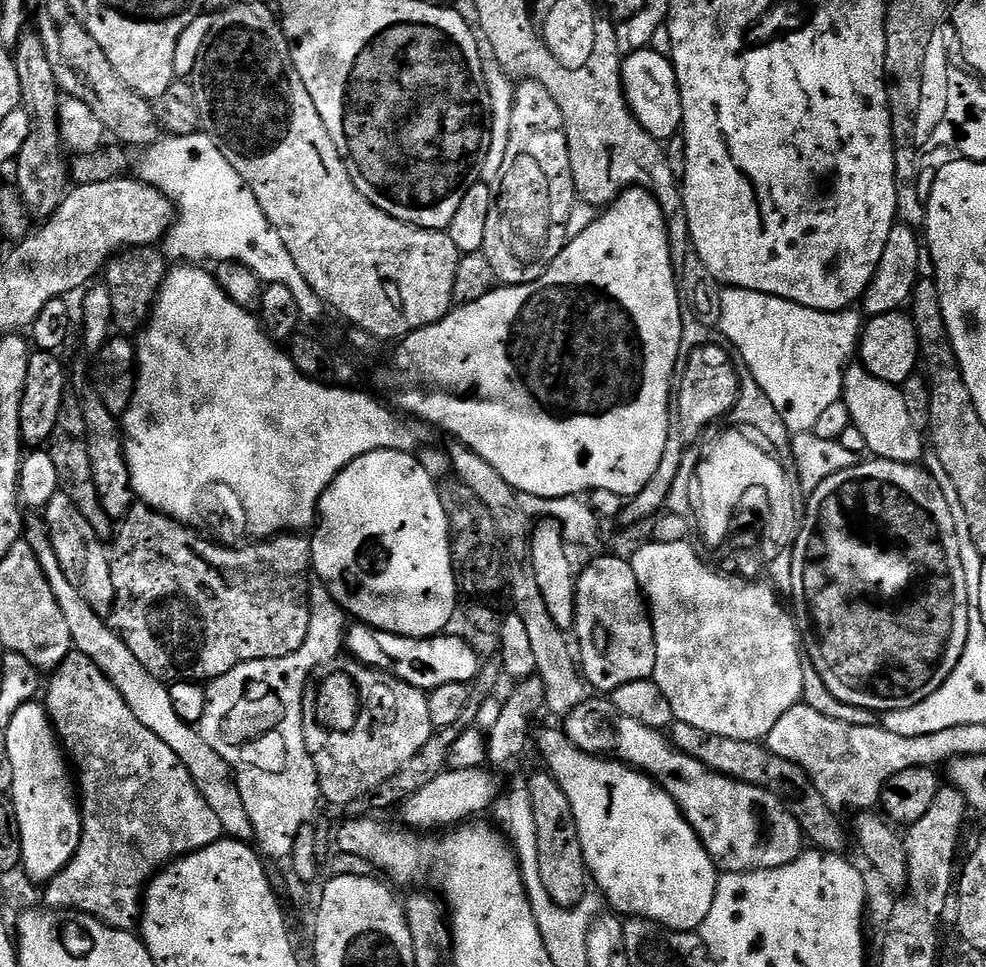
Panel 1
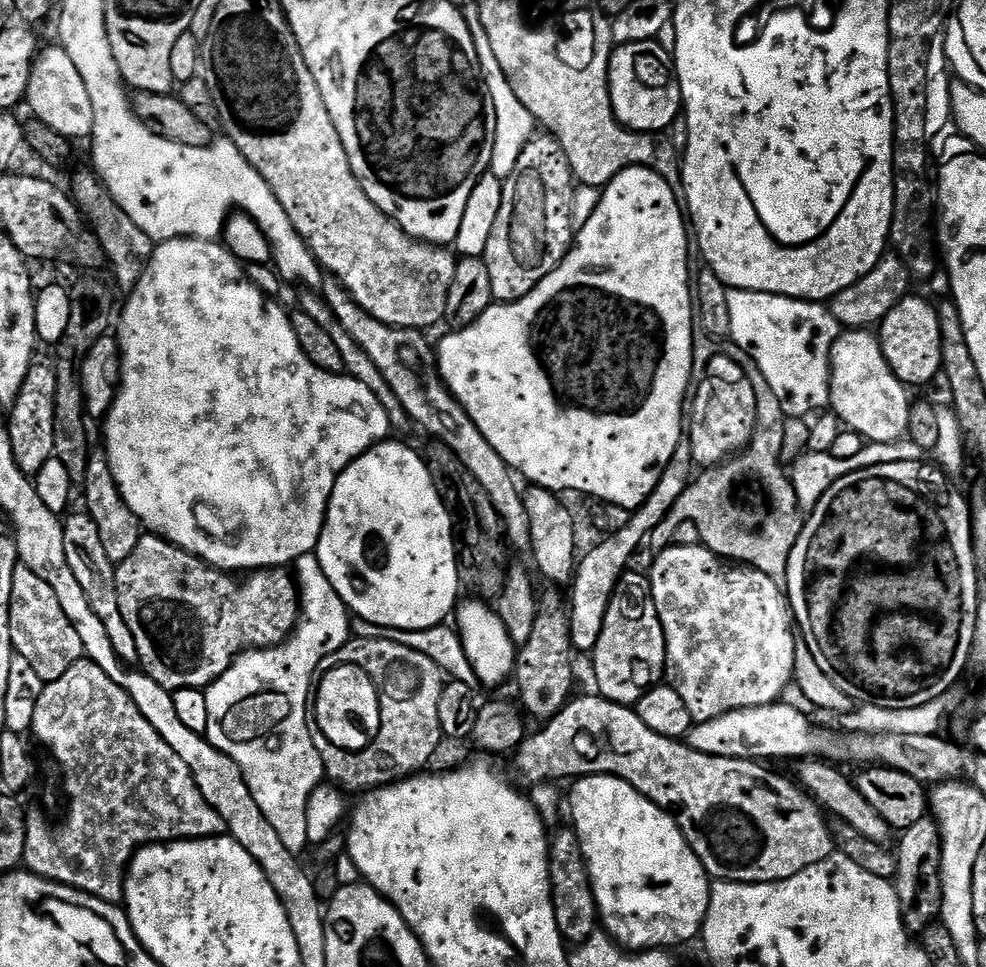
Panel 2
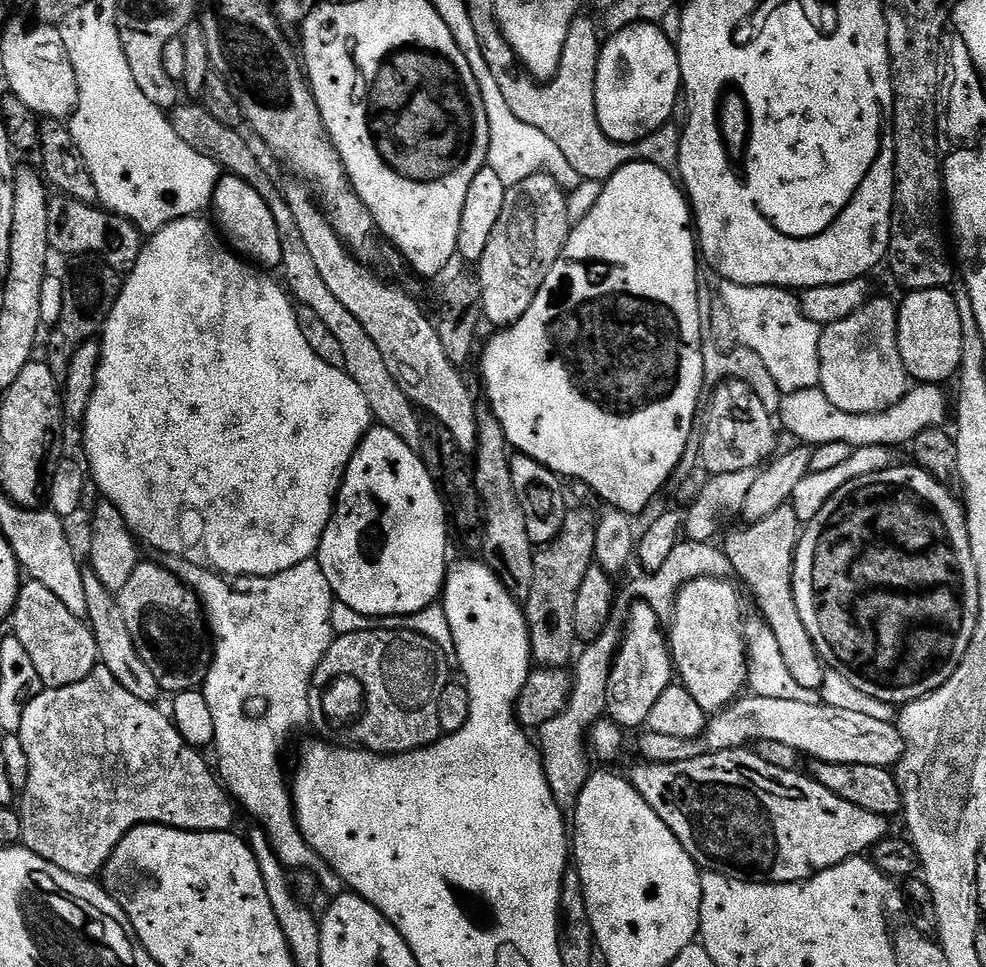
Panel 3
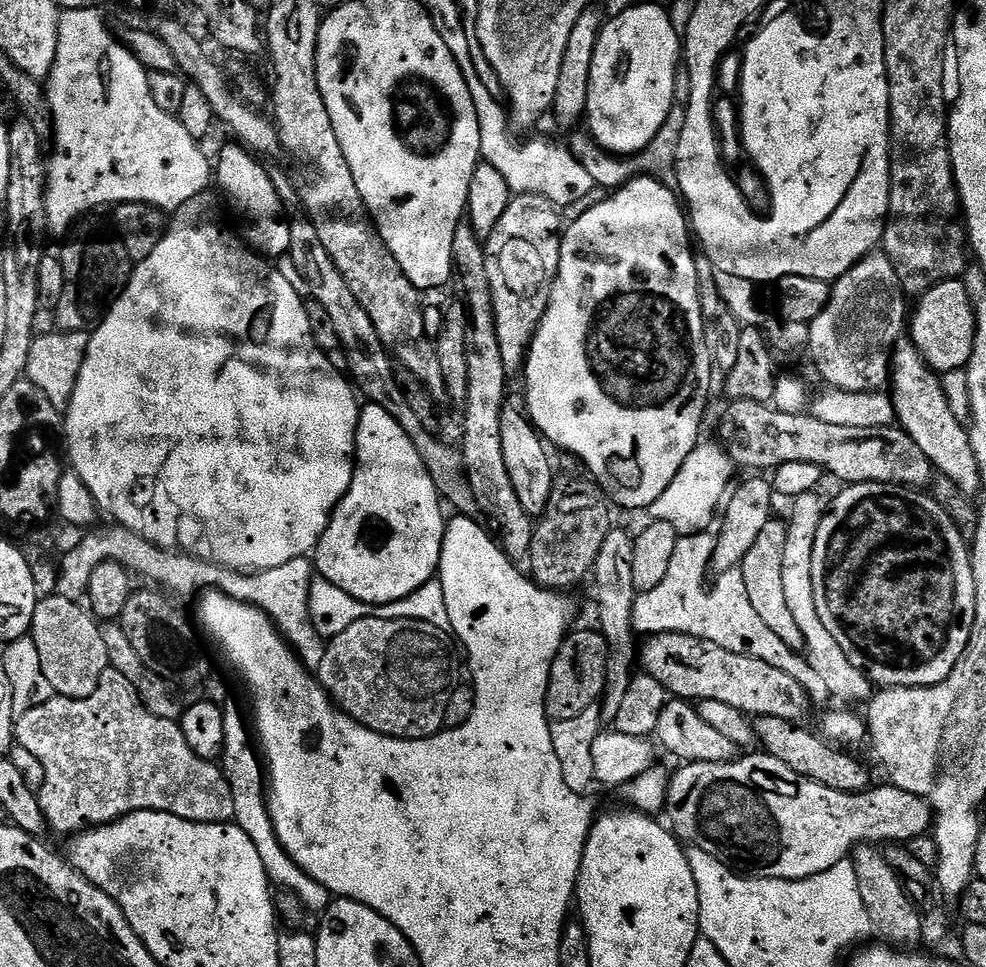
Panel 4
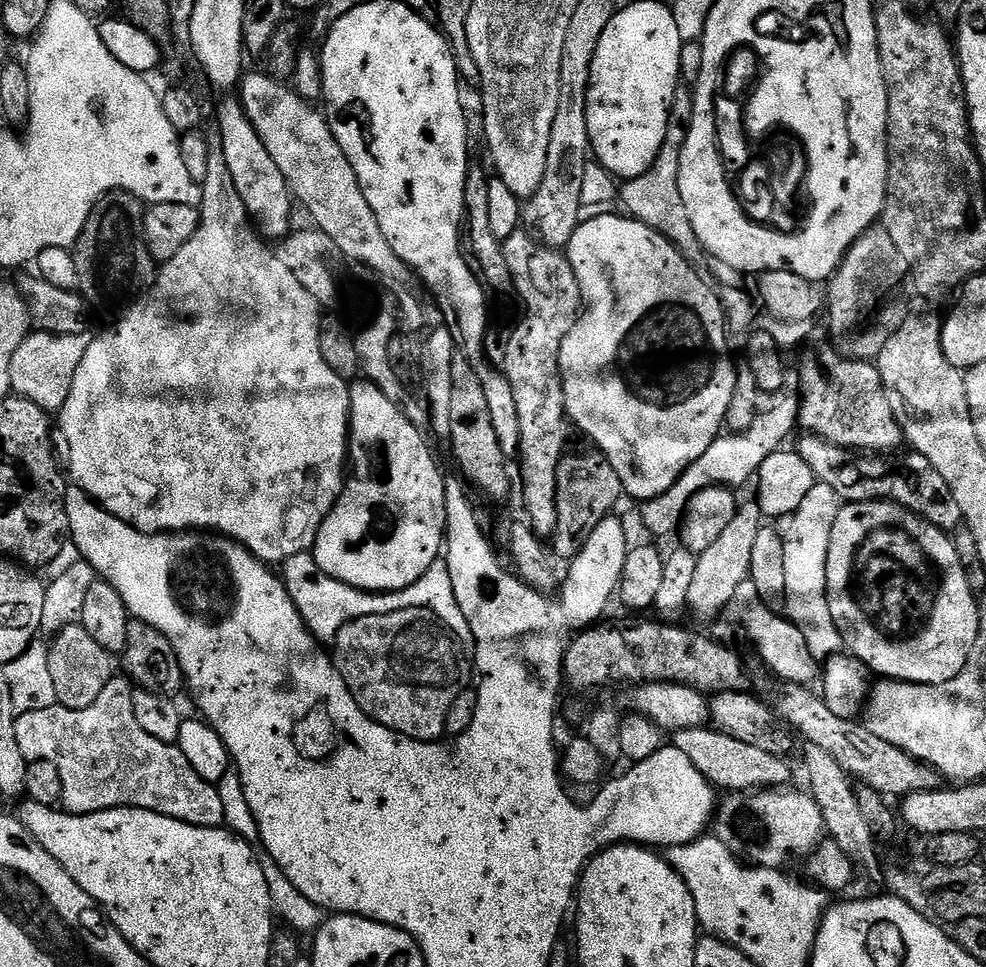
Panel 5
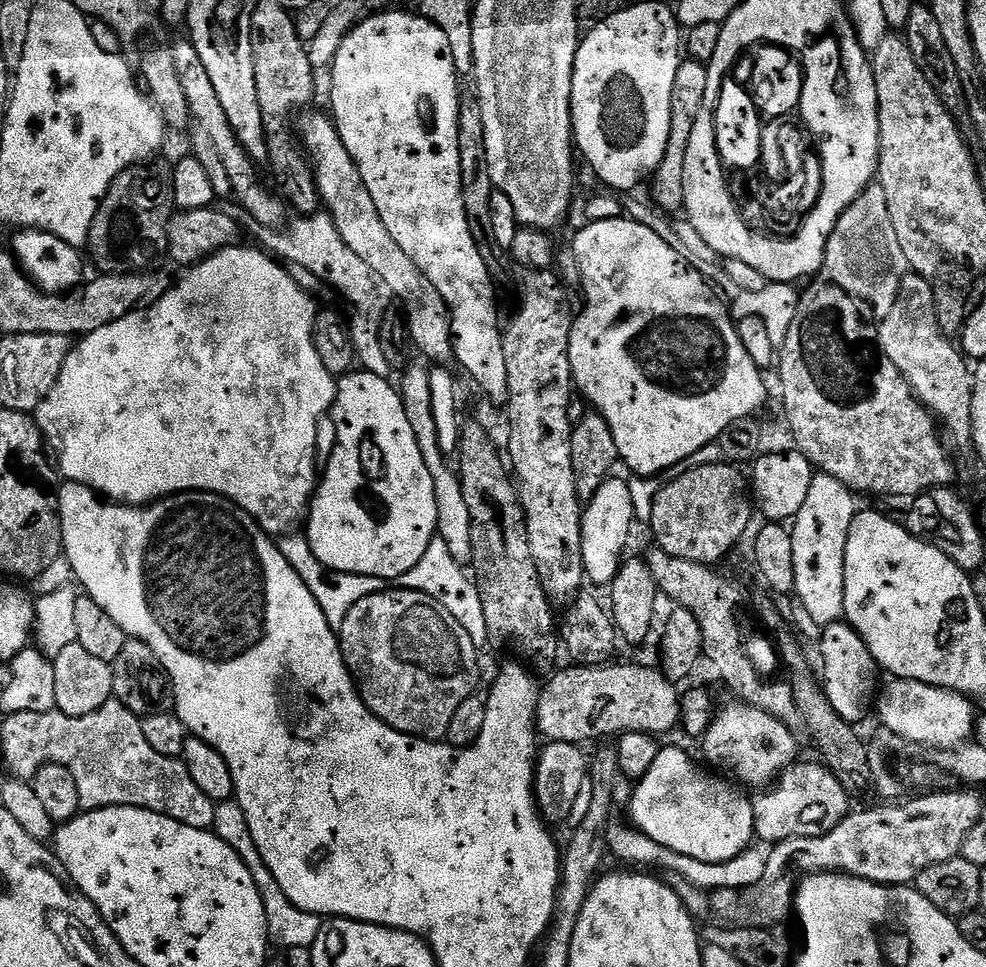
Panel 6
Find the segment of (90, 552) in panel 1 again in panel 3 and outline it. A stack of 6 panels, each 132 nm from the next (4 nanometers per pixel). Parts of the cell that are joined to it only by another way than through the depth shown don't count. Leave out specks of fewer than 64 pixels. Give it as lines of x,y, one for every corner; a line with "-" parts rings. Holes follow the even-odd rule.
91,570
85,571
82,587
86,590
86,610
88,611
86,623
98,642
100,664
109,668
118,683
126,686
126,690
130,690
134,698
147,704
156,704
159,701
160,692
162,693
162,685
152,667
142,658
130,630
126,630
126,618
122,618
117,593
106,590
98,574

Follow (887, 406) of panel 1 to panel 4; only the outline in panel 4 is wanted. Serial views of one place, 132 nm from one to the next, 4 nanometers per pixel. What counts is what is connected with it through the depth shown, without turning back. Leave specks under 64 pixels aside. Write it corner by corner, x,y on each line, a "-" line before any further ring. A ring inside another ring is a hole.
873,250
831,285
832,298
812,320
806,345
829,389
874,392
889,383
892,354
910,320
900,276
901,269
887,254

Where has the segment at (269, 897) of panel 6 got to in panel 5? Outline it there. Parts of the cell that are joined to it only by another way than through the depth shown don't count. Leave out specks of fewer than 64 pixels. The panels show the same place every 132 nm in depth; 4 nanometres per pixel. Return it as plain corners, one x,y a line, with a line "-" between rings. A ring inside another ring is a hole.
229,770
220,780
218,787
220,797
222,798
224,824
229,832
234,832
236,835
243,838
254,850
258,866
262,866
262,874
266,874
266,886
270,886
270,902
272,903
273,913
275,913
279,919
281,916
281,918
289,924
285,925
287,925
293,933
316,933
326,919
325,909
319,908
314,902
310,902
310,898
306,898
306,894
302,894
302,890
298,890
298,886
294,886
294,882
290,882
290,878
286,878
286,874
282,874
278,862
274,862
274,858
270,858
270,854
258,834
258,826
254,822
254,814
250,814
250,805
246,803
246,794
244,793
244,787
240,781
239,772

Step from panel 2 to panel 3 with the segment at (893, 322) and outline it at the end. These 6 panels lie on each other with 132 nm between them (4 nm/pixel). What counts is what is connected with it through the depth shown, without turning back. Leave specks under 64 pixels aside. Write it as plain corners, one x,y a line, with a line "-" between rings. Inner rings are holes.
931,288
921,292
909,291
908,296
898,304
898,350
902,354
904,369
909,377
920,384
947,385
947,380
957,375
962,362
962,346
966,342
964,336
964,320
960,317
960,308
951,296
948,288

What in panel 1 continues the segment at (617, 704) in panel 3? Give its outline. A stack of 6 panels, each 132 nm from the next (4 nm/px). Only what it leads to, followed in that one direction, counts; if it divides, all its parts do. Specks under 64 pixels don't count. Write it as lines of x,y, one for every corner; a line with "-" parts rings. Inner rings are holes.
603,554
593,564
588,564
576,577
576,622
574,633
580,639
578,664
582,675
597,693
610,694
628,682
651,680
656,674
656,643
652,618
646,597
640,591
638,578
629,561
611,554

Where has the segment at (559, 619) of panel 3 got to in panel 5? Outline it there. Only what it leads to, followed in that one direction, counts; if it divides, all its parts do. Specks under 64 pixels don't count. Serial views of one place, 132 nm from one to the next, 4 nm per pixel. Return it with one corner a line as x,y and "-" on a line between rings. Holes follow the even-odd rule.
591,451
576,452
573,456
572,453
565,455
558,466
558,478
556,479
558,522
556,531
550,537
550,548
557,557
560,555
564,562
570,562
578,555
582,546
586,546
590,534
598,530
598,522
613,515
614,509
621,503
619,502
620,496
625,495
618,474
614,474
614,466
610,466
603,452

